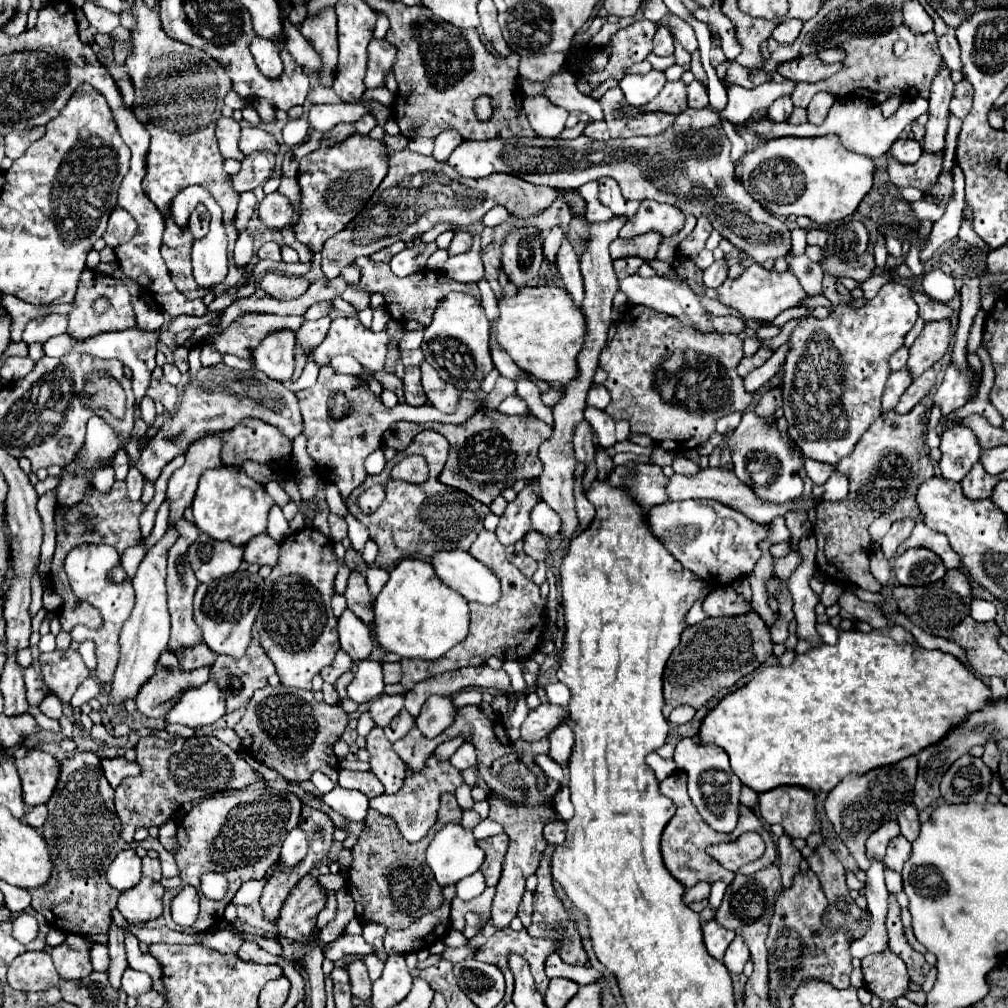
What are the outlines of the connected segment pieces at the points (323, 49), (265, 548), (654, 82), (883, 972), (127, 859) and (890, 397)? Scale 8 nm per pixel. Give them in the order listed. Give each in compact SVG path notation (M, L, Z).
M327 8L321 14L307 18L301 24L301 34L309 40L313 40L315 52L321 56L321 70L319 70L319 82L325 88L333 86L335 68L337 68L337 22L335 22L335 10Z
M261 534L261 536L255 536L247 546L245 546L245 560L249 564L269 564L269 566L275 566L277 562L277 556L279 556L279 544L269 536L269 534Z
M651 70L647 74L627 74L619 86L627 98L629 104L633 106L643 106L651 102L665 86L665 74L659 70Z
M889 948L879 954L869 954L861 960L861 970L865 978L865 988L881 998L883 1002L893 1002L909 992L909 976L905 962L897 958Z
M131 848L123 850L115 856L105 874L107 874L107 884L123 892L141 880L141 858Z
M905 368L901 372L889 374L889 380L885 384L885 392L883 392L883 398L881 398L881 412L883 414L893 410L899 404L899 398L909 388L909 384L911 384L911 378L909 378Z

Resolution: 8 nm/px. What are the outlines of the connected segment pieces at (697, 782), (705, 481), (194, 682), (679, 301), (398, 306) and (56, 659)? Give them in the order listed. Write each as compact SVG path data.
M683 738L673 756L679 770L687 772L689 776L689 796L695 802L697 812L705 818L711 830L731 834L739 822L739 796L741 796L741 782L733 774L729 766L729 756L719 746L699 746L693 738Z
M705 468L693 476L673 474L667 484L667 496L669 496L669 500L675 500L675 502L687 500L687 498L715 500L715 502L721 502L721 504L745 514L749 520L761 522L761 524L769 524L775 516L783 516L787 512L787 510L779 510L779 506L771 506L769 502L759 502L759 498L755 498L755 494L751 494L751 488L743 486L743 482L739 482L739 478L735 478L735 474L727 474L727 470L719 470L719 468Z
M165 650L157 660L155 674L135 696L137 710L149 718L163 718L167 710L179 700L183 690L203 686L209 680L209 670L211 666L203 666L199 670L181 670L179 658Z
M633 274L633 276L627 276L619 282L619 292L627 294L627 302L629 304L643 304L643 306L649 306L657 312L665 312L665 314L671 314L671 316L677 316L679 320L687 322L687 324L693 324L693 326L699 326L701 330L711 330L713 332L713 326L707 318L707 312L705 308L699 304L699 298L691 292L691 288L683 286L683 284L677 284L677 282L671 282L671 280L665 280L661 276L653 276L653 278L641 278L639 274Z
M357 258L353 264L361 270L361 288L367 288L371 294L373 292L383 292L385 294L385 308L391 314L391 318L395 318L397 322L417 320L423 326L429 326L433 310L435 310L439 298L447 296L449 292L469 292L469 294L473 294L473 296L479 298L479 288L477 288L475 282L457 282L457 280L451 280L441 270L429 270L429 268L425 268L425 270L419 270L415 274L399 278L399 276L395 276L391 272L389 264L383 264L383 262L371 262L369 258Z
M53 650L39 656L41 676L45 684L63 700L69 702L79 684L91 676L77 650Z

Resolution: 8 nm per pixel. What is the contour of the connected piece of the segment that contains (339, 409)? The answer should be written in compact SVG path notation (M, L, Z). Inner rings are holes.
M325 366L319 370L317 384L309 390L301 390L297 394L299 406L301 406L301 416L305 424L305 434L307 434L307 452L315 460L317 468L321 470L319 476L327 484L339 486L341 498L347 504L351 492L363 484L367 478L365 470L365 458L381 446L383 432L397 420L409 420L409 422L429 422L429 420L439 420L439 422L465 422L475 408L479 408L477 402L473 400L461 400L451 414L439 412L431 404L423 406L409 406L409 404L397 404L393 408L385 408L381 404L381 398L375 396L369 388L367 382L355 376L345 376L337 374L331 366Z

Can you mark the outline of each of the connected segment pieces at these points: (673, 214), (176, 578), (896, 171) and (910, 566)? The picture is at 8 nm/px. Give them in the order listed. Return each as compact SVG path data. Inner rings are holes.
M641 202L635 216L627 220L627 224L621 228L619 238L629 240L647 232L659 232L663 236L673 236L677 230L681 230L685 222L685 216L681 210L675 210L675 206L659 204L659 202Z
M179 518L175 522L177 530L177 542L169 548L167 552L167 594L169 594L169 614L171 614L171 640L169 640L169 650L175 650L179 646L195 646L201 642L201 630L193 620L193 594L197 588L197 578L187 562L187 548L195 538L199 536L199 530L193 522L187 522L185 518Z
M943 150L937 154L923 154L915 164L899 164L895 158L891 158L887 162L887 172L899 188L917 186L921 192L927 194L927 188L937 180L941 172L943 154Z
M909 548L895 556L893 572L899 584L905 586L925 586L937 582L945 574L945 564L941 558L927 548Z

